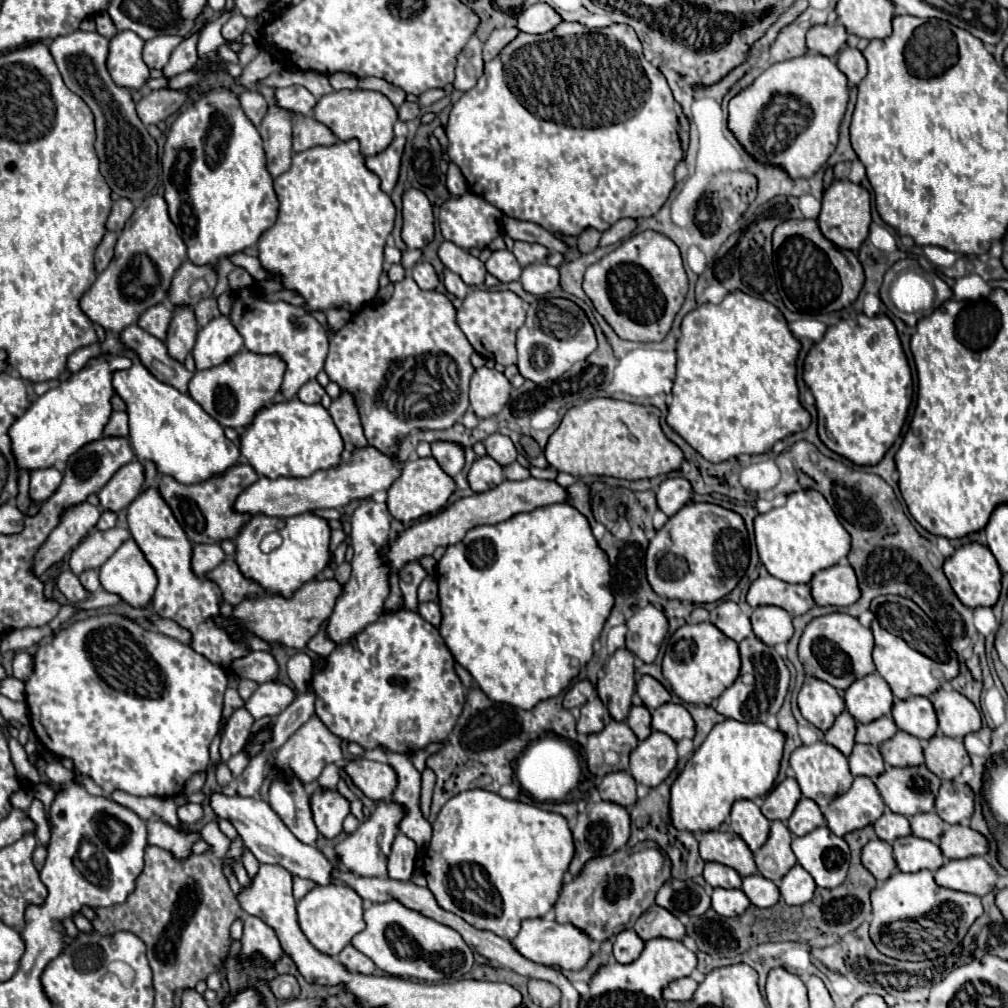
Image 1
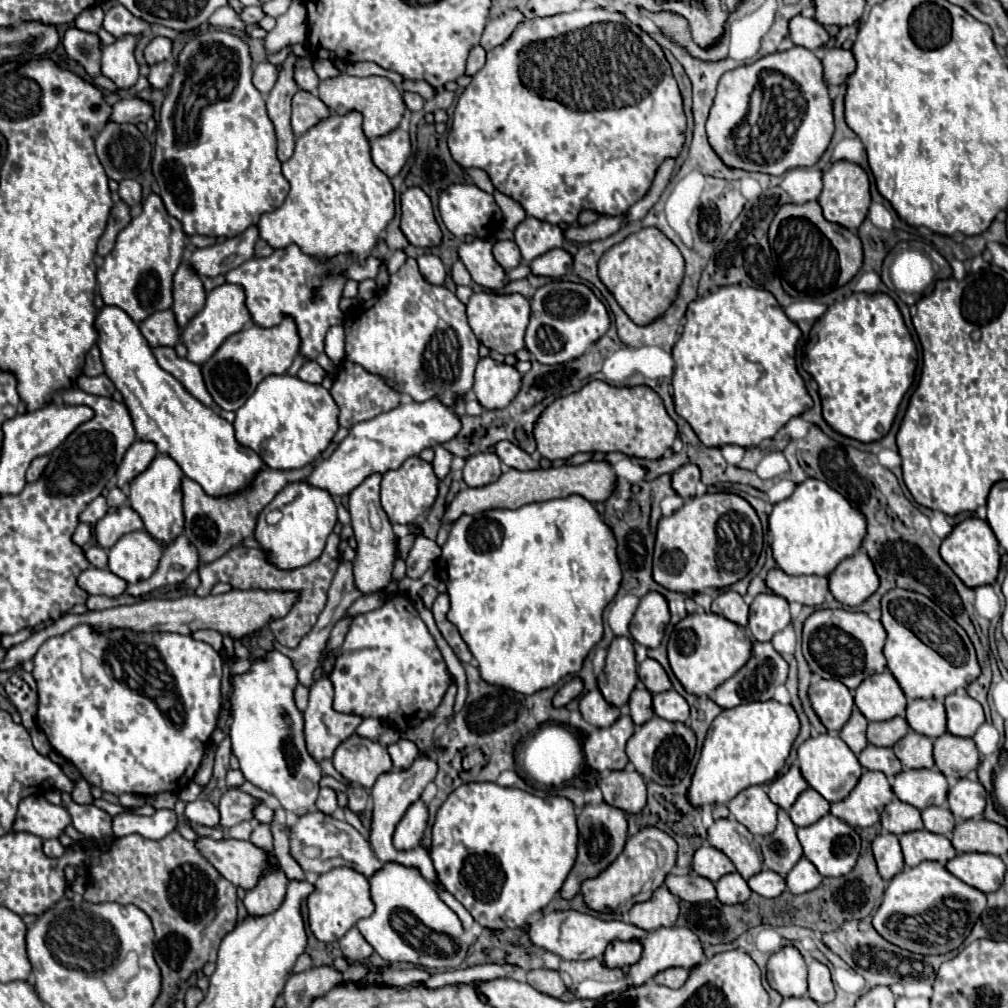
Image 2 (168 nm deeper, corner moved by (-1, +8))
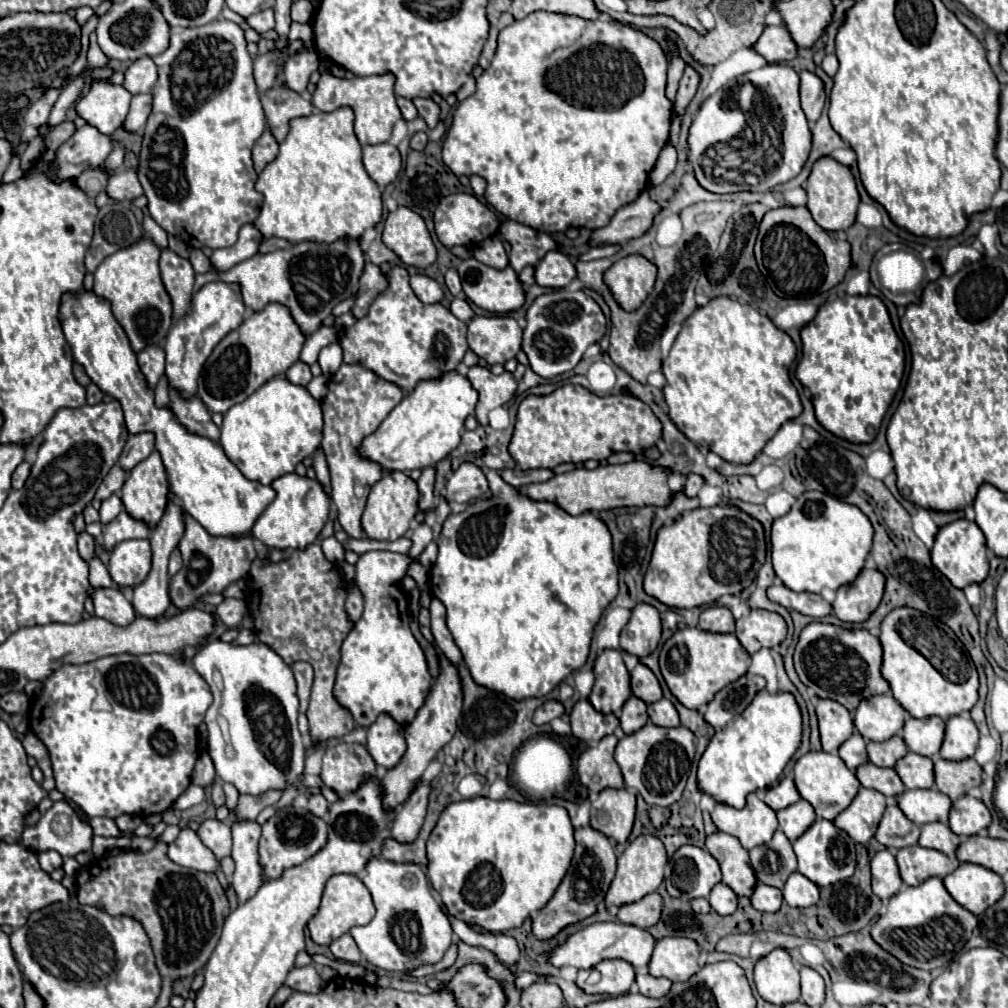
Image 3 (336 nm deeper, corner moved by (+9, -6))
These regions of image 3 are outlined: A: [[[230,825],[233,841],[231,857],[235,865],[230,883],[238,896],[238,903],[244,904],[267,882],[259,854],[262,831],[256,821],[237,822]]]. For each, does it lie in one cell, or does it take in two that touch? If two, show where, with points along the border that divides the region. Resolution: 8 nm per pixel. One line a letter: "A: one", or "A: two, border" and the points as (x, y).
A: one

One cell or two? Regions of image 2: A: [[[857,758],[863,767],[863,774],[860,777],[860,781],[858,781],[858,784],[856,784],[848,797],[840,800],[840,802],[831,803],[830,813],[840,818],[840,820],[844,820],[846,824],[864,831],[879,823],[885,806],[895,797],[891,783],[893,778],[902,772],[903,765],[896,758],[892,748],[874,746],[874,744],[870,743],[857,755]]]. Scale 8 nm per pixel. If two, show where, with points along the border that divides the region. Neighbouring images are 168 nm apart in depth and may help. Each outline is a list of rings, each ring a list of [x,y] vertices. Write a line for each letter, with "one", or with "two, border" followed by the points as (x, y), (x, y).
A: two, border (863, 769), (878, 770), (891, 782)

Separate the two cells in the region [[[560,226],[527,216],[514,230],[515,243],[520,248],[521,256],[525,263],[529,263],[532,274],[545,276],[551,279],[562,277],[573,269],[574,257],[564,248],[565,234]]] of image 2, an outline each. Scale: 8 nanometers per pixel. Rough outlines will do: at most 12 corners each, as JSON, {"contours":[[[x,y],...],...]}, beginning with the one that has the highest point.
{"contours":[[[527,216],[514,230],[525,263],[566,244],[560,226]],[[552,248],[529,262],[532,274],[551,279],[573,269],[574,257]]]}

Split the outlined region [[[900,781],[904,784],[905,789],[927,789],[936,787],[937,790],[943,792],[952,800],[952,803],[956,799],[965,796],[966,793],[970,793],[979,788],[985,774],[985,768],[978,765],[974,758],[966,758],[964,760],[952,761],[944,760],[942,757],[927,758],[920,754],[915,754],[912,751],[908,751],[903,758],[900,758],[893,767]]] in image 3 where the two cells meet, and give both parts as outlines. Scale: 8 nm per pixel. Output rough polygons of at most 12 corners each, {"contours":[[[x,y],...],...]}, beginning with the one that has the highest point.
{"contours":[[[908,751],[893,767],[905,789],[935,787],[933,759]],[[933,757],[937,790],[952,800],[979,788],[974,758]]]}

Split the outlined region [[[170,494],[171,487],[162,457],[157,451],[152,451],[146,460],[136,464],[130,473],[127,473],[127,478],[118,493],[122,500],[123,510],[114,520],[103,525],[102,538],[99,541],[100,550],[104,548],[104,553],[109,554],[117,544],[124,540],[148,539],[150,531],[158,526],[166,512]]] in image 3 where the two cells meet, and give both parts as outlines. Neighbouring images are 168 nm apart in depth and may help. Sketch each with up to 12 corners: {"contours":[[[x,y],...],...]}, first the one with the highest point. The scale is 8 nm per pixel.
{"contours":[[[157,451],[136,464],[118,493],[125,512],[162,520],[171,487]],[[125,509],[103,525],[99,548],[148,539],[150,529]]]}

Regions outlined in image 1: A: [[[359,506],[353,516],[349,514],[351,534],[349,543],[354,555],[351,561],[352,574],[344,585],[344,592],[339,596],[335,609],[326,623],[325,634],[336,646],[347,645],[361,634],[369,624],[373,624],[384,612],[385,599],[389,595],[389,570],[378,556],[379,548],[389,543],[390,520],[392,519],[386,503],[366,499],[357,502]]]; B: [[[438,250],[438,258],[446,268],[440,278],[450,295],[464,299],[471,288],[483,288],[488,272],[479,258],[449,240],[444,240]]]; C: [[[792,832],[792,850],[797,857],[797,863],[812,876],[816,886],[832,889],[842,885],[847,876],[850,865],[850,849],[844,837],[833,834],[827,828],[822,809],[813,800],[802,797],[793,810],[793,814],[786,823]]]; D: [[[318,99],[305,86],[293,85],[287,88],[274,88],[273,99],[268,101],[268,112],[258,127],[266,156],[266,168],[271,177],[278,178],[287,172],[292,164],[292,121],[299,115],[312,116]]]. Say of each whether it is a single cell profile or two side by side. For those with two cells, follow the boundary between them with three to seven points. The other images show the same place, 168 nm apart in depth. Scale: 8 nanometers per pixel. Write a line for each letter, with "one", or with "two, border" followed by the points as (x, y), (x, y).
A: one
B: two, border (446, 270), (449, 269), (456, 273), (471, 287)
C: two, border (825, 825), (819, 825), (803, 835), (793, 836)
D: two, border (273, 98), (274, 103), (278, 107), (287, 110), (293, 117)

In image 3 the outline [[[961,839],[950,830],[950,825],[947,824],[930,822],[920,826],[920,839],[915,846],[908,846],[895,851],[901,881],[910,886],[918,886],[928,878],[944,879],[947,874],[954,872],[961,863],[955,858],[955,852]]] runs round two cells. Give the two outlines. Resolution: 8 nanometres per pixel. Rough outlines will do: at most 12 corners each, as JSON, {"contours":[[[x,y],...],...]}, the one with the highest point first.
{"contours":[[[950,825],[920,826],[917,844],[955,857],[961,839]],[[919,844],[895,851],[901,881],[944,879],[955,857]]]}

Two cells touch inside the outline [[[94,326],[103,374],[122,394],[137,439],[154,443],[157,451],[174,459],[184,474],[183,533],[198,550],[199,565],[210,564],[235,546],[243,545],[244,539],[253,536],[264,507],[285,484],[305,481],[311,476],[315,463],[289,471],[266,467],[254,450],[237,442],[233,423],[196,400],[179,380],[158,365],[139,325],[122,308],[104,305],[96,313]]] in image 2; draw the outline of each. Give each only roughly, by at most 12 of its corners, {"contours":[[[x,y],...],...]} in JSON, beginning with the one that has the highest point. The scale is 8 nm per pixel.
{"contours":[[[122,308],[96,313],[104,373],[138,440],[208,496],[266,467],[158,365]],[[315,463],[264,467],[244,492],[208,496],[183,477],[184,536],[199,565],[253,536],[258,516]]]}

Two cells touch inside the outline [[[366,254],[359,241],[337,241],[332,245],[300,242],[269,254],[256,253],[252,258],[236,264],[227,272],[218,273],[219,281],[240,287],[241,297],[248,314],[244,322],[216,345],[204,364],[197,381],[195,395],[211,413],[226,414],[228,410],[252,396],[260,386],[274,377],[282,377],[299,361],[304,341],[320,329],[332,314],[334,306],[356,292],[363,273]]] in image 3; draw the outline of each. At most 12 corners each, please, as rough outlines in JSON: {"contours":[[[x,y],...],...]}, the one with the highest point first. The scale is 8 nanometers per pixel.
{"contours":[[[359,241],[256,253],[221,282],[248,312],[286,306],[304,337],[356,292]],[[286,306],[248,312],[210,354],[195,395],[226,414],[299,361]]]}

